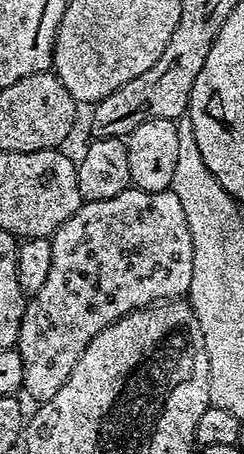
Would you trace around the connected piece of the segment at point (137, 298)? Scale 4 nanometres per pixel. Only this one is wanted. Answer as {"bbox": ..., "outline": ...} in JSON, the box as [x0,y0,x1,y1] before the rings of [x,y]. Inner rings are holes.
{"bbox":[17,187,193,403],"outline":[[[129,187],[125,191],[121,191],[121,195],[113,195],[113,199],[88,201],[72,217],[65,219],[65,223],[61,223],[61,227],[57,232],[51,234],[49,240],[51,242],[49,273],[45,275],[45,281],[41,283],[41,287],[35,293],[30,294],[29,300],[23,306],[17,342],[19,358],[23,364],[22,392],[28,393],[35,403],[53,399],[53,395],[57,395],[57,391],[61,391],[61,387],[65,387],[73,367],[77,367],[77,359],[81,359],[85,347],[89,347],[91,340],[105,327],[112,325],[118,317],[123,317],[124,314],[131,313],[135,309],[141,309],[144,305],[154,305],[164,299],[179,299],[190,294],[191,280],[193,279],[193,239],[189,231],[189,223],[185,223],[185,210],[177,200],[177,195],[173,195],[170,191],[150,193],[144,189]]]}

